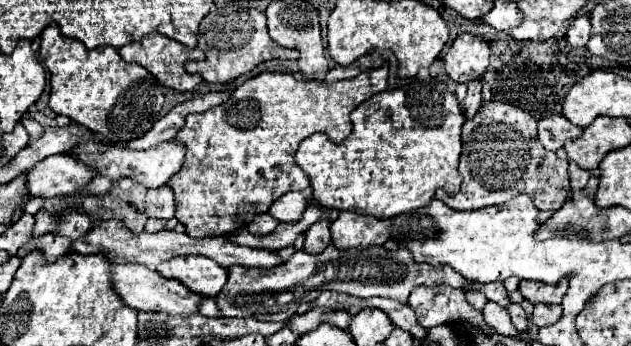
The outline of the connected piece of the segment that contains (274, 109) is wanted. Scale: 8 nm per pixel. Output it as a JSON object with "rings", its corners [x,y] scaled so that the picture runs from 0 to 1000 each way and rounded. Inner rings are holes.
{"rings":[[[613,188],[531,240],[471,234],[455,211],[414,211],[379,246],[357,303],[300,332],[293,373],[277,396],[300,431],[300,448],[287,494],[268,517],[277,552],[277,627],[296,656],[300,685],[357,679],[385,662],[398,645],[401,616],[420,616],[445,564],[490,540],[487,506],[468,471],[474,408],[499,379],[518,384],[531,413],[547,408],[553,327],[610,257]],[[401,592],[414,592],[414,604],[401,604]]]}

